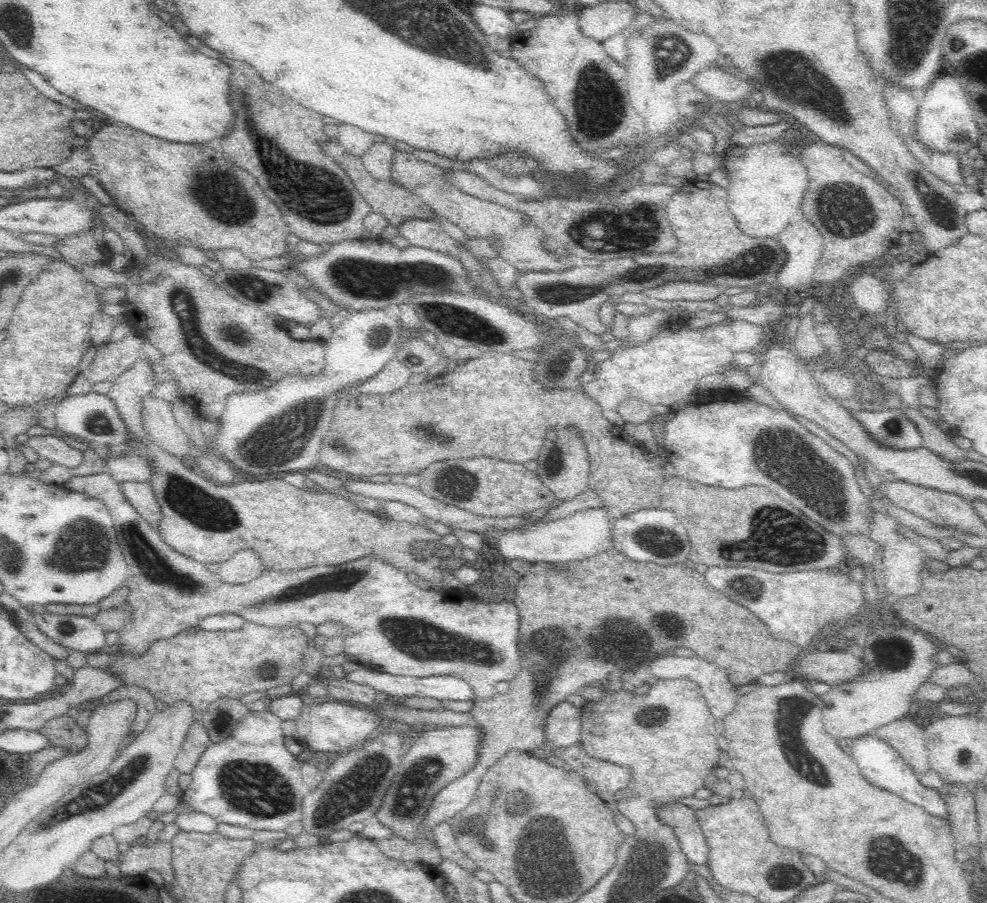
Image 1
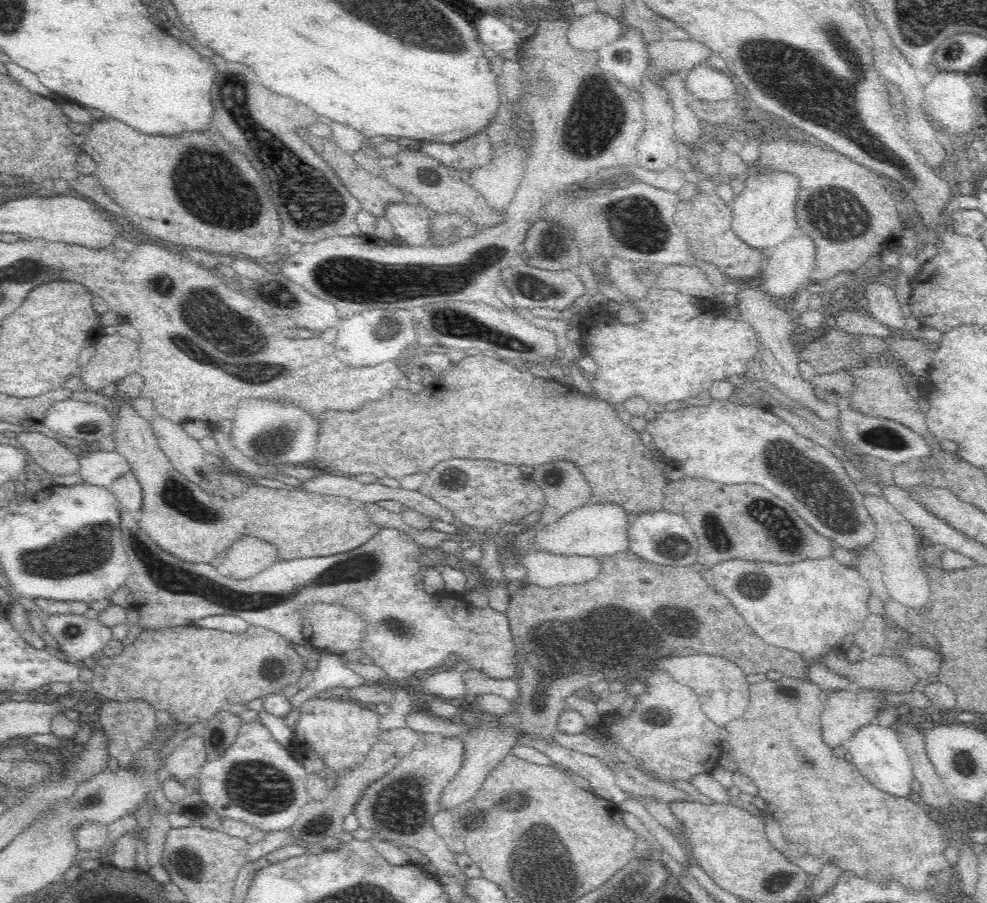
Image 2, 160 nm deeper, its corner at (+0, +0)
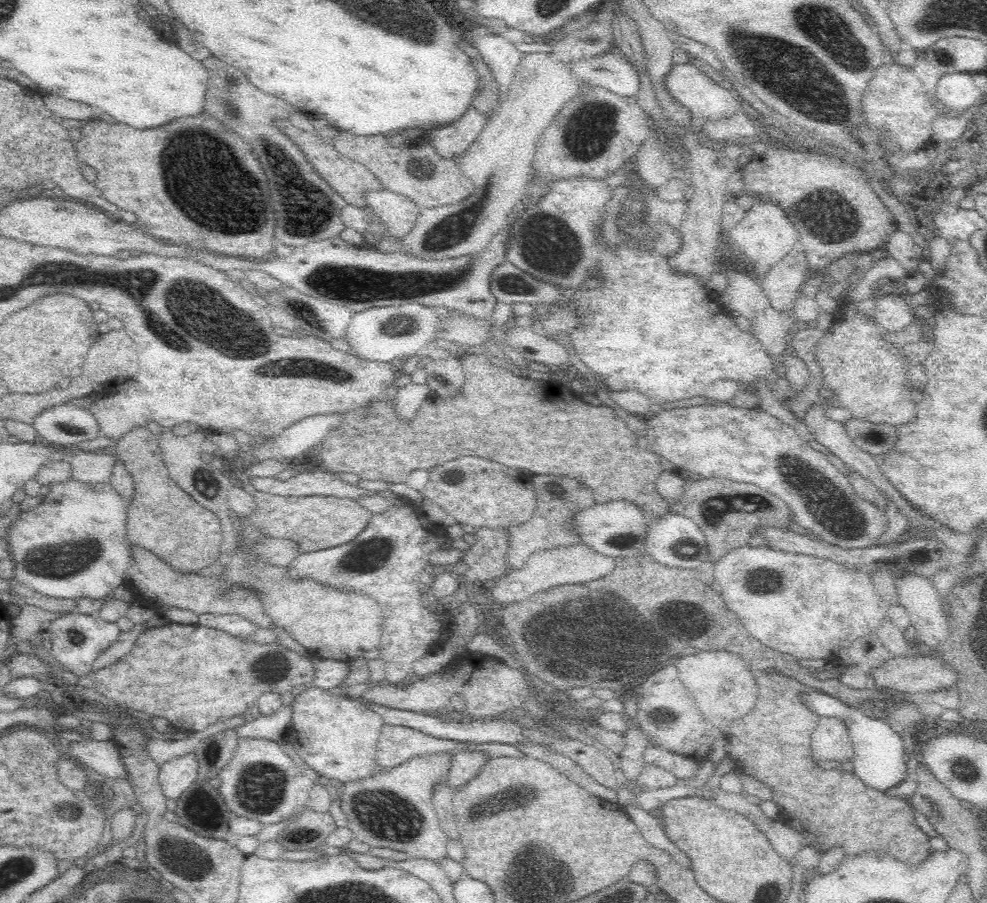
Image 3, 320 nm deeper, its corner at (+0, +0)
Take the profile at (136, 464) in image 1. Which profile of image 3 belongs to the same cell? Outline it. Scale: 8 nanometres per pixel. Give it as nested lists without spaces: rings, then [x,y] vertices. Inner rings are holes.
[[[80,452],[69,458],[71,479],[86,483],[109,483],[117,458],[113,452]]]

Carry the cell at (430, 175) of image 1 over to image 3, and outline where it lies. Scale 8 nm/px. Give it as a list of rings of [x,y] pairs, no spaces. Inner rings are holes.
[[[340,132],[334,138],[332,146],[340,154],[353,161],[360,162],[367,169],[370,169],[370,172],[376,175],[380,183],[385,185],[385,188],[390,192],[400,193],[411,198],[421,209],[454,204],[473,192],[474,184],[461,172],[458,158],[444,158],[440,156],[437,150],[428,142],[414,145],[406,143],[406,146],[404,146],[404,142],[398,140],[396,145],[394,145],[392,140],[393,138],[390,138],[390,136],[388,138],[384,138],[384,136],[356,136],[356,134],[350,134],[350,132]],[[413,160],[422,162],[422,166],[424,164],[432,166],[432,174],[426,172],[426,178],[411,175],[408,172],[407,165]]]

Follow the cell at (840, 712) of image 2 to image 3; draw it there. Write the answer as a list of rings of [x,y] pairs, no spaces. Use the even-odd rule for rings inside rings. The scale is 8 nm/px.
[[[819,717],[810,739],[810,756],[818,760],[853,762],[855,750],[852,750],[852,744],[848,744],[848,736],[848,727],[842,719]]]

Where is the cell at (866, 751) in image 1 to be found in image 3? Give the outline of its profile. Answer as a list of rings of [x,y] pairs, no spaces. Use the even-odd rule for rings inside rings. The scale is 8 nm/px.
[[[808,687],[808,690],[798,692],[798,697],[800,697],[800,702],[808,707],[808,710],[818,714],[819,717],[836,717],[844,721],[855,750],[853,773],[864,785],[879,791],[885,791],[892,786],[896,786],[896,784],[900,784],[902,780],[910,778],[906,773],[906,762],[904,762],[904,739],[892,732],[882,722],[882,719],[878,720],[877,717],[870,715],[868,712],[860,708],[854,708],[815,688]]]

